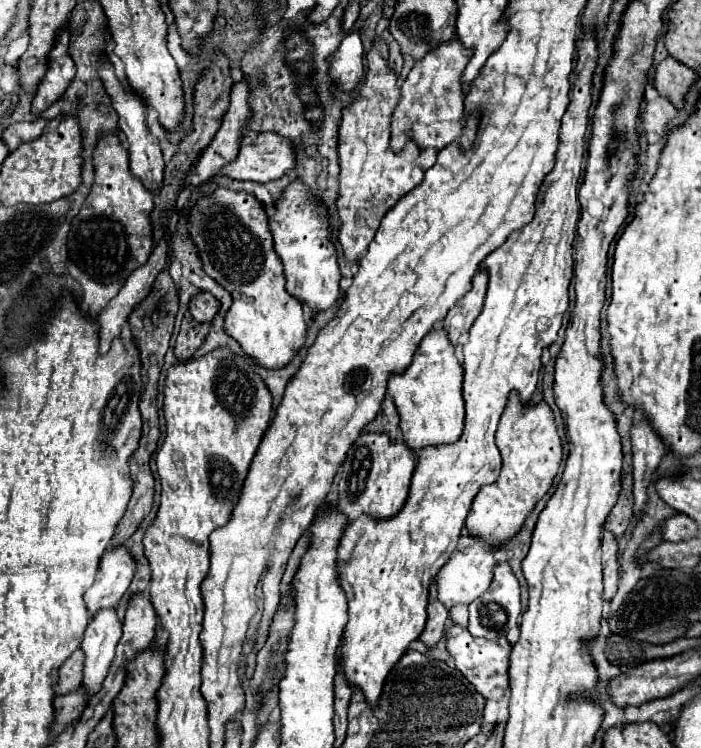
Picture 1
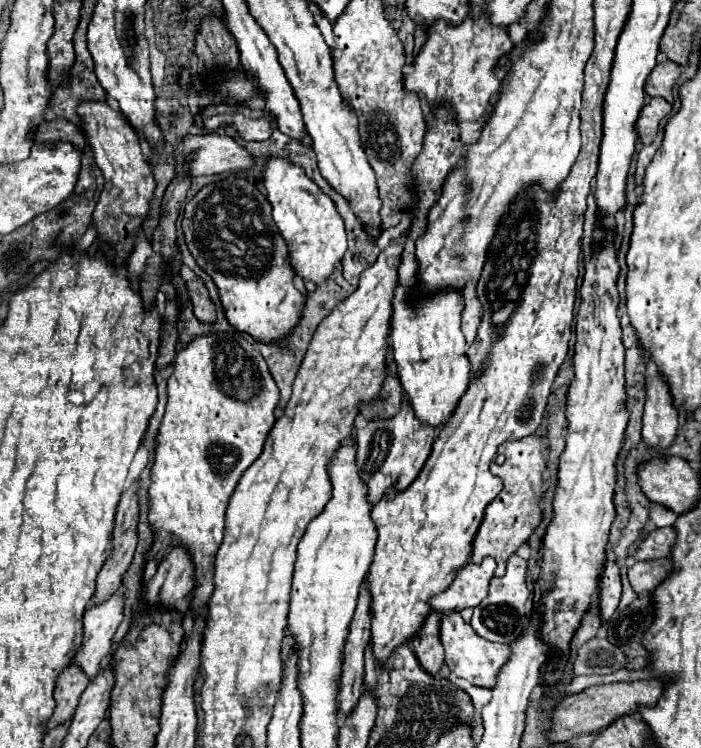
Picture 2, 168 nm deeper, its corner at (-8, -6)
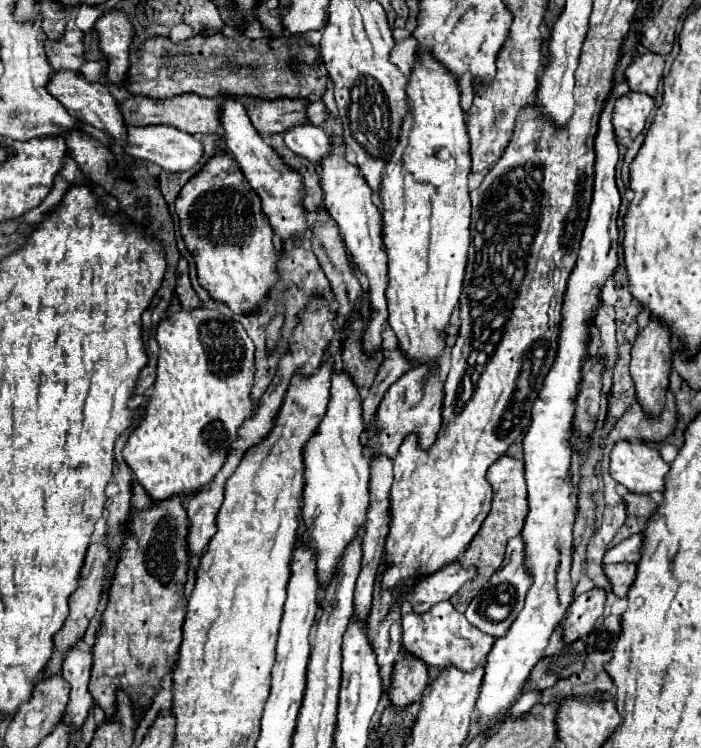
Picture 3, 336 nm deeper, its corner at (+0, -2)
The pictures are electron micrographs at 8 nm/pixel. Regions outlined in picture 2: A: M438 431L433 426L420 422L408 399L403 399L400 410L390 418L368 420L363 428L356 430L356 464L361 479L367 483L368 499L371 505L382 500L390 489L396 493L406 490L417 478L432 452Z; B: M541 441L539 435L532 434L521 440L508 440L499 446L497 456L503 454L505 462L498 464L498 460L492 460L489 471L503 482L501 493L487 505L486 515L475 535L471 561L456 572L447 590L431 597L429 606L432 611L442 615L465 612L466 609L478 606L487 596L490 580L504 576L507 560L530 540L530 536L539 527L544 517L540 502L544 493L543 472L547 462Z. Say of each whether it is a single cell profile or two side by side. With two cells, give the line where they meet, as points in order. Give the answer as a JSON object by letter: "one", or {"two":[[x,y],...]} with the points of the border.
{"A":"one","B":{"two":[[470,561],[479,563],[486,556],[490,556],[496,562],[494,576]]}}

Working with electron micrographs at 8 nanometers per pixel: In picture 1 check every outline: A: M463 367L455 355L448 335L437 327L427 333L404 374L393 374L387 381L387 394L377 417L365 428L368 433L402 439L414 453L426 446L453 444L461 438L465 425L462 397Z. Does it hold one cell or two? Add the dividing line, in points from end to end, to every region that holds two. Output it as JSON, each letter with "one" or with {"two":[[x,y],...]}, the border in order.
{"A":{"two":[[386,394],[395,406],[401,437]]}}

